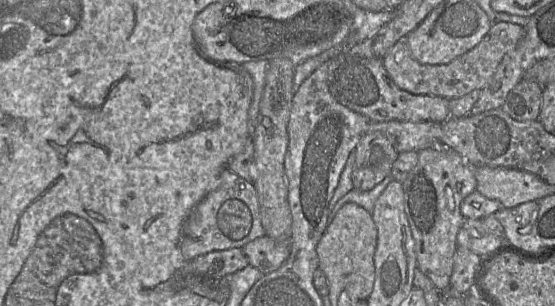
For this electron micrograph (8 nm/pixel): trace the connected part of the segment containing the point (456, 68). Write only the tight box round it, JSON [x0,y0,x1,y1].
[382,22,525,100]

